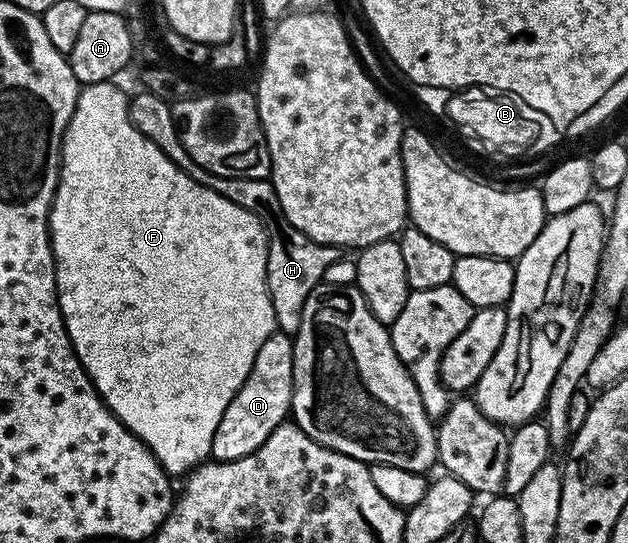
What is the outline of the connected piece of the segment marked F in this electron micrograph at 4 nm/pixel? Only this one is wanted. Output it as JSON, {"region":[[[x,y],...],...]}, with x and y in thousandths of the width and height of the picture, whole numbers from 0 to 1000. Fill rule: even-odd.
{"region":[[[161,149],[139,157],[126,169],[124,188],[115,219],[99,250],[99,309],[92,315],[92,343],[86,354],[86,372],[80,383],[80,453],[86,464],[86,505],[92,530],[92,564],[108,610],[108,624],[143,694],[153,720],[162,729],[166,744],[186,764],[191,779],[210,794],[248,838],[248,845],[272,875],[301,873],[303,866],[320,856],[334,842],[338,801],[350,786],[350,770],[363,757],[363,742],[382,720],[420,624],[436,611],[436,575],[433,551],[424,519],[424,486],[427,484],[427,448],[424,416],[401,389],[369,374],[357,359],[312,337],[242,256],[236,256],[213,232],[207,217],[204,171],[188,153]]]}

